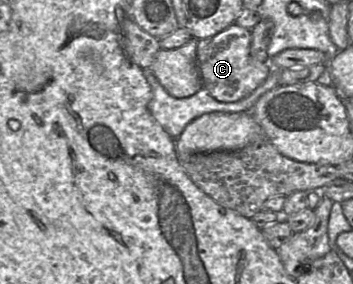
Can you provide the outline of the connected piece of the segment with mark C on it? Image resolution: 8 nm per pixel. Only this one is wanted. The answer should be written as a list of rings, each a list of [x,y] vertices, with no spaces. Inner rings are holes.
[[[231,24],[211,38],[198,39],[197,64],[202,85],[220,102],[241,100],[259,87],[269,76],[271,65],[250,55],[251,30]]]

